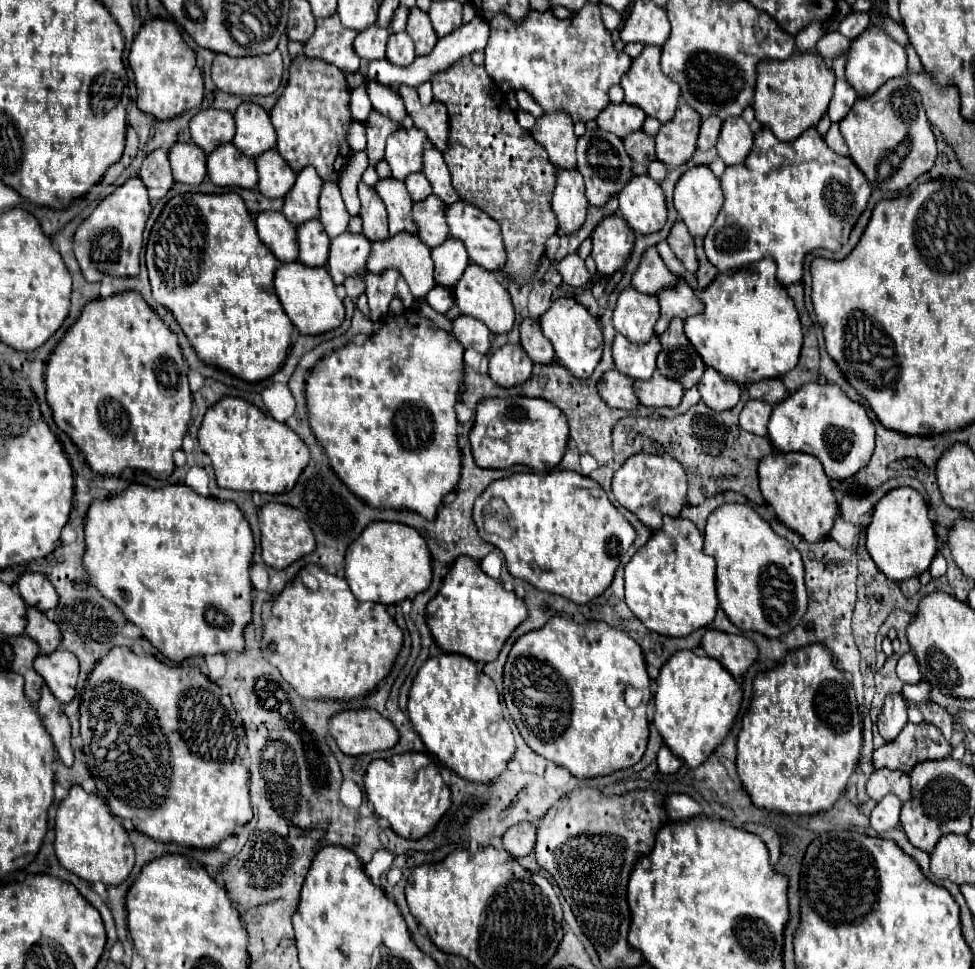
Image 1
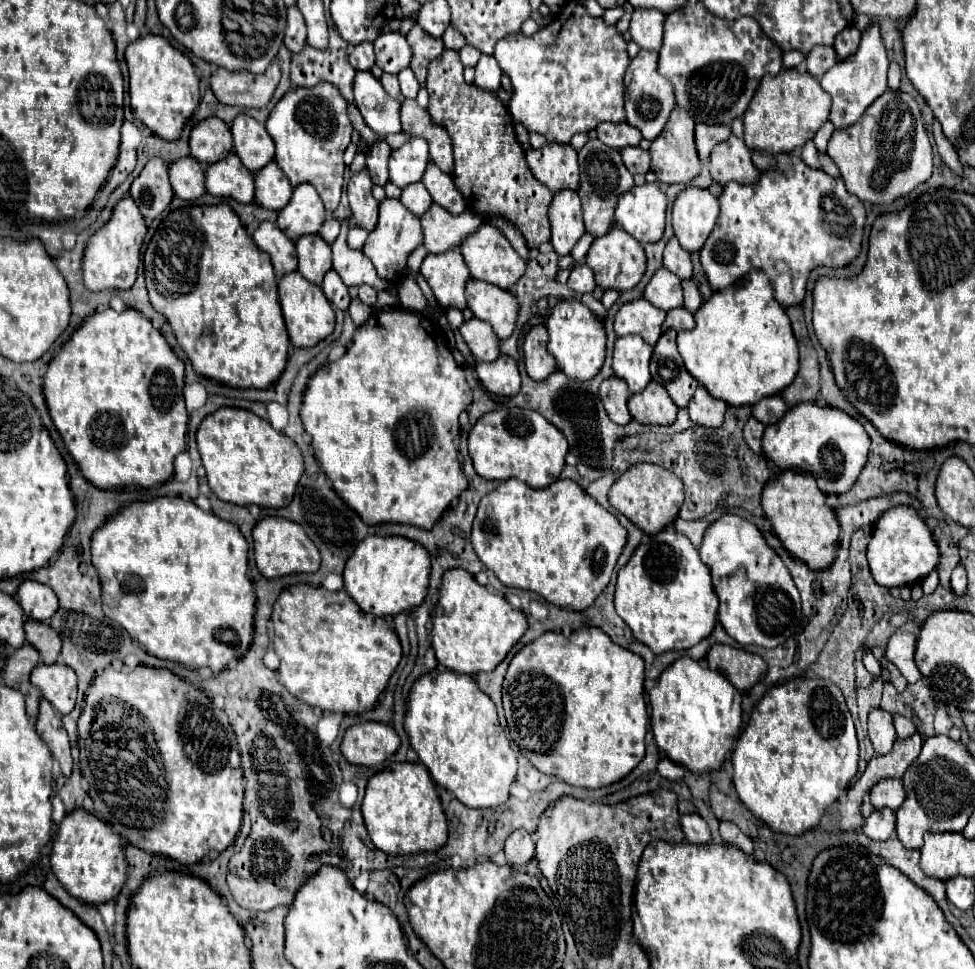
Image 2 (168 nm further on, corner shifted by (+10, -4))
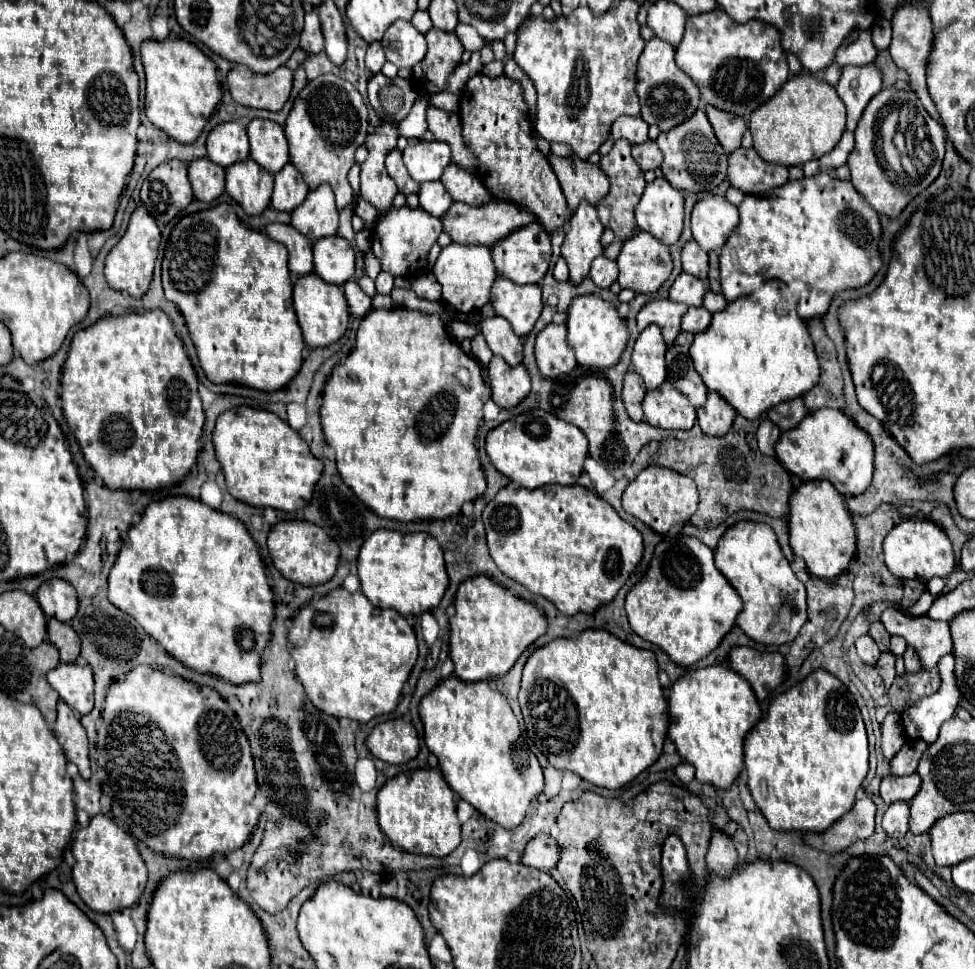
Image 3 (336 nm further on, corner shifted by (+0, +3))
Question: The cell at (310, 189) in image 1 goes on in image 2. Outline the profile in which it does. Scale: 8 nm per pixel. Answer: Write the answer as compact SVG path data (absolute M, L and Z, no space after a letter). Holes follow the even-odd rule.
M308 184L294 188L290 202L278 212L278 228L290 238L298 240L304 234L314 234L326 220L324 204Z

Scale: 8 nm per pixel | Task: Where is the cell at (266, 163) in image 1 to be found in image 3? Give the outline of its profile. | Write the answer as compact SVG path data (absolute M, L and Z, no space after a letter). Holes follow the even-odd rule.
M288 163L280 173L274 175L274 193L272 193L272 207L278 211L292 211L296 209L308 195L308 185L300 177L298 169Z

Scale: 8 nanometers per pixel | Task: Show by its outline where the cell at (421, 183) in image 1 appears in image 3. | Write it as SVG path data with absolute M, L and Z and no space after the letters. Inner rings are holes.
M430 181L420 187L420 207L426 209L430 215L444 217L444 213L448 213L452 203L454 199L440 181Z

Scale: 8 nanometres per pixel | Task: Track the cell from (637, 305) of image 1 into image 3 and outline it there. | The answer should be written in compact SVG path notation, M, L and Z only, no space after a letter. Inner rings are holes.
M662 299L662 301L650 301L646 303L640 313L638 313L638 329L644 331L648 325L658 325L662 329L664 341L668 345L672 345L672 341L678 337L680 333L680 319L682 315L688 311L686 305L682 303L674 303L670 299Z

